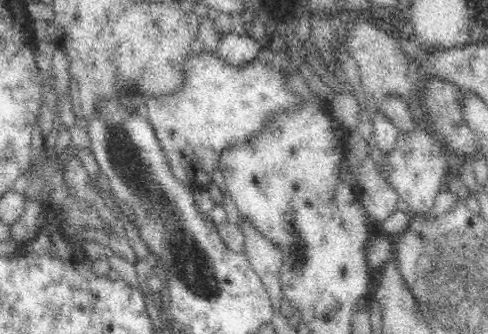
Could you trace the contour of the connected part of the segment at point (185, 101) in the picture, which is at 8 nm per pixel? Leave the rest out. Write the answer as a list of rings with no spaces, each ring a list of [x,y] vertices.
[[[204,49],[198,54],[188,53],[182,63],[182,70],[184,70],[182,85],[176,91],[152,95],[146,101],[144,113],[156,132],[156,137],[166,159],[170,162],[176,179],[196,190],[212,182],[212,170],[219,163],[226,145],[254,137],[266,123],[270,122],[272,115],[286,111],[296,103],[297,93],[290,90],[278,72],[278,70],[283,70],[280,65],[266,65],[258,59],[252,60],[244,67],[236,67],[226,63],[217,51],[213,53]]]

